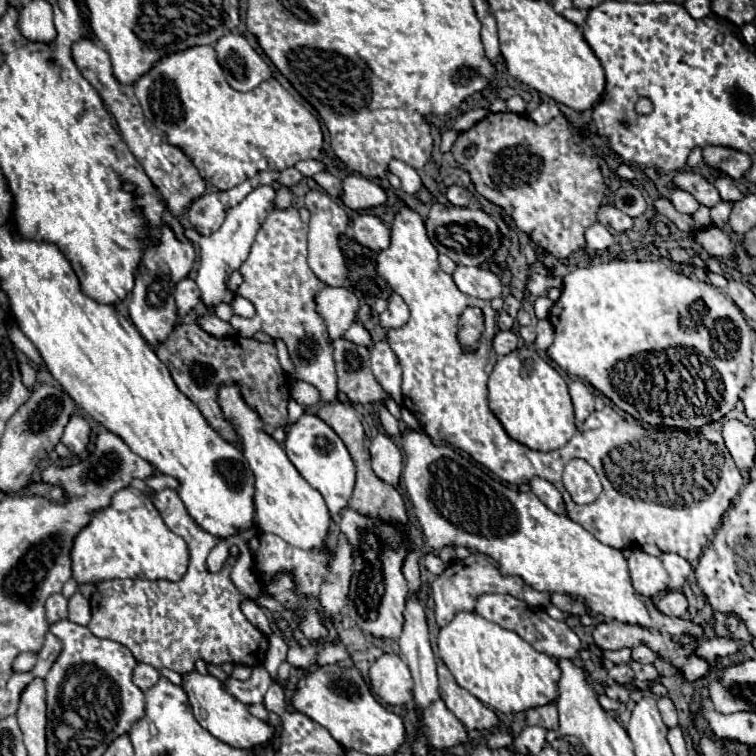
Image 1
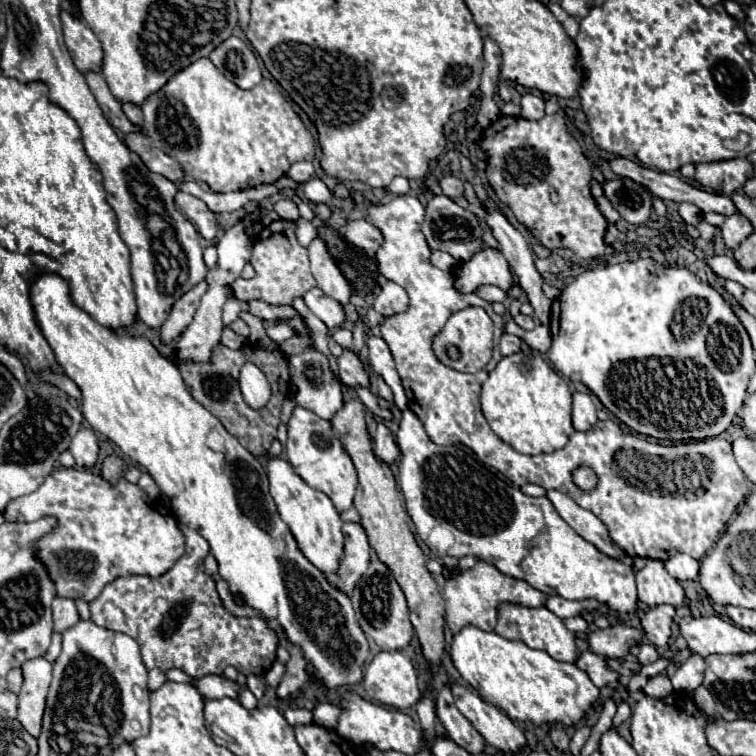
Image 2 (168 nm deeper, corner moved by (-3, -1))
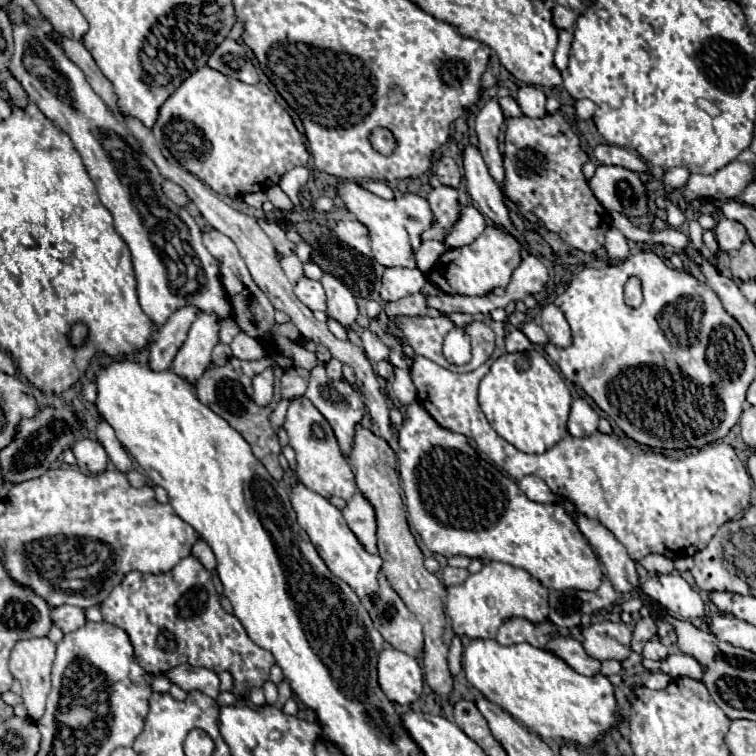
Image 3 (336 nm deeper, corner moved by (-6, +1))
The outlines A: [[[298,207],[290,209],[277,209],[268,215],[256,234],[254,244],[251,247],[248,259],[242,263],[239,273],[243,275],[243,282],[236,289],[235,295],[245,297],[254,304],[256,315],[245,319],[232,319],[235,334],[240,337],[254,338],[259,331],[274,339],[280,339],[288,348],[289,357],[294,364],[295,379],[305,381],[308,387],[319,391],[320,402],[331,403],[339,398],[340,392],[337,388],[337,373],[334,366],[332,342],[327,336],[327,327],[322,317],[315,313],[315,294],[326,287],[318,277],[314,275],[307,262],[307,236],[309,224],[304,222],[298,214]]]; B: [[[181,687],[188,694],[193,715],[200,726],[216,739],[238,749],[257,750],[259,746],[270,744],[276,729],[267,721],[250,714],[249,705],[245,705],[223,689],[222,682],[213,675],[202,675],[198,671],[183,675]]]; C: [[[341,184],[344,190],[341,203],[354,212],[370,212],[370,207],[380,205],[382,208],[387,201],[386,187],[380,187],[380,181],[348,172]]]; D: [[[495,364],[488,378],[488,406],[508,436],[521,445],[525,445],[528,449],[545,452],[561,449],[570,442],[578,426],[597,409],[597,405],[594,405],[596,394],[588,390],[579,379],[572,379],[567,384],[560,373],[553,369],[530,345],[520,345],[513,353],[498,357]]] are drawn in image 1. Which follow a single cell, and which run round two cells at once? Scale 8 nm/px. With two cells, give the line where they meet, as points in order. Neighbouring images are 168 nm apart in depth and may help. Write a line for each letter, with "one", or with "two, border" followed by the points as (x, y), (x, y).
A: one
B: one
C: one
D: two, border (567, 384), (574, 421), (577, 426)

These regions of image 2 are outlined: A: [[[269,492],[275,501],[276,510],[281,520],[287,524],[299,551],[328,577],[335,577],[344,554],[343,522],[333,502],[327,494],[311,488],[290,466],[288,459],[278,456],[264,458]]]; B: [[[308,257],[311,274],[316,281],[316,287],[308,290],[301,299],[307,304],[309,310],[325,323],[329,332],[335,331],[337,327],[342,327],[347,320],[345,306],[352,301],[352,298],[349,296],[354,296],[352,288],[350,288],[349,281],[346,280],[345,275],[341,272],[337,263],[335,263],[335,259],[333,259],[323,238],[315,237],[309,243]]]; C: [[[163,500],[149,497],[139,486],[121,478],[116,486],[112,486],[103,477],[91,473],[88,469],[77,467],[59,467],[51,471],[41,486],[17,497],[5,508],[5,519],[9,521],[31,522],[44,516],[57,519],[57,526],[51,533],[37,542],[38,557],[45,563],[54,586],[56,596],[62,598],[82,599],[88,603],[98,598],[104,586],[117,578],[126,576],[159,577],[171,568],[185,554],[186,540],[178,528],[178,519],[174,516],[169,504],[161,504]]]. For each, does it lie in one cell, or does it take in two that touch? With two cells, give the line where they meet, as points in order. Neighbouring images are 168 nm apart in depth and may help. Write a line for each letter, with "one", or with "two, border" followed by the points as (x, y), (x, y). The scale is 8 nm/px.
A: one
B: two, border (316, 287), (326, 295), (336, 299), (344, 307)
C: one

